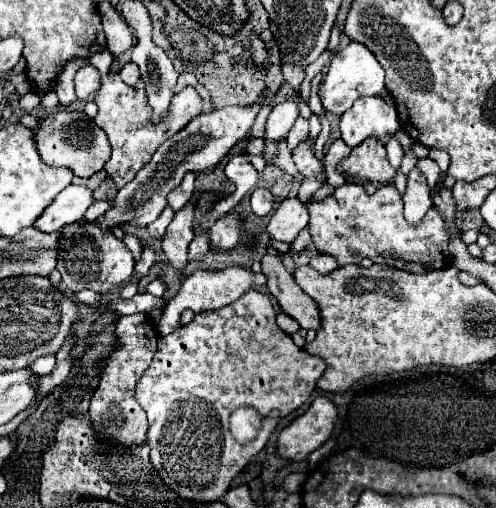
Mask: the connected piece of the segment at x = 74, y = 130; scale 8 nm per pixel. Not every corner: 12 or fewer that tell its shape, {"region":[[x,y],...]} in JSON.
{"region":[[41,112],[39,156],[79,178],[103,170],[107,134],[83,112]]}

